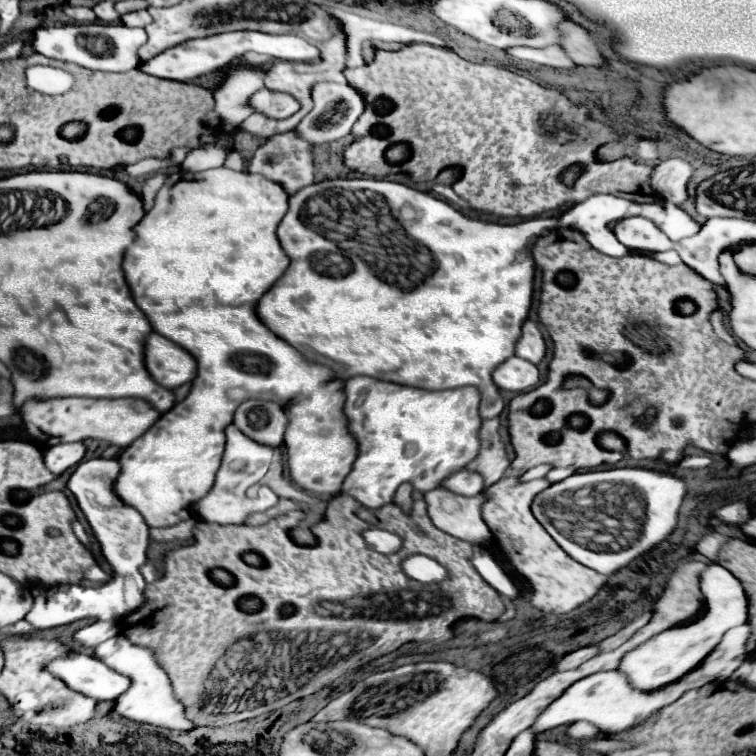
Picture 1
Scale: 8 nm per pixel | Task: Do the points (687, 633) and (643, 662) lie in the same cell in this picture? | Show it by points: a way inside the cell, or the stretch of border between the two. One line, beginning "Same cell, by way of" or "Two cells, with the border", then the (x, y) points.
Same cell, by way of (668, 657)

